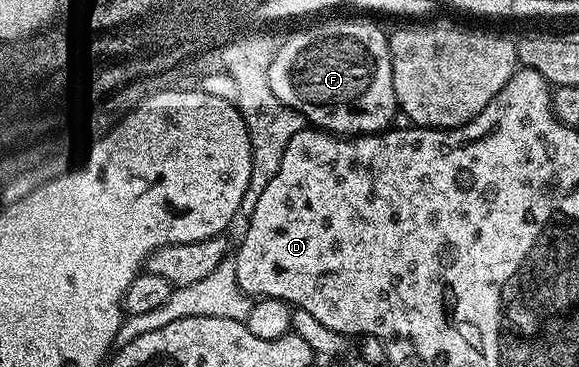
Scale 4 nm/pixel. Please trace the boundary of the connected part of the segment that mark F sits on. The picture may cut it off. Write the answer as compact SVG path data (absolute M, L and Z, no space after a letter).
M355 17L359 18L327 18L324 22L315 22L312 26L293 31L283 43L279 42L274 47L274 53L267 62L269 88L273 88L273 96L287 106L294 106L312 127L319 128L326 124L327 133L340 136L378 134L388 129L397 115L388 31L370 22L367 19L370 17Z

